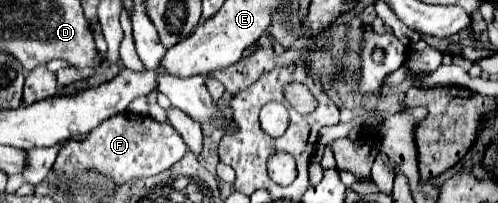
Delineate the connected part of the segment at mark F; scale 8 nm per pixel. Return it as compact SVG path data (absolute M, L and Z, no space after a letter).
M124 112L114 118L106 118L106 122L96 126L84 142L68 142L54 162L54 172L58 176L80 176L90 170L98 170L100 174L112 178L114 186L120 186L132 178L146 178L168 170L182 160L186 150L184 140L170 124L160 124L150 116L140 116L138 126L136 114Z

